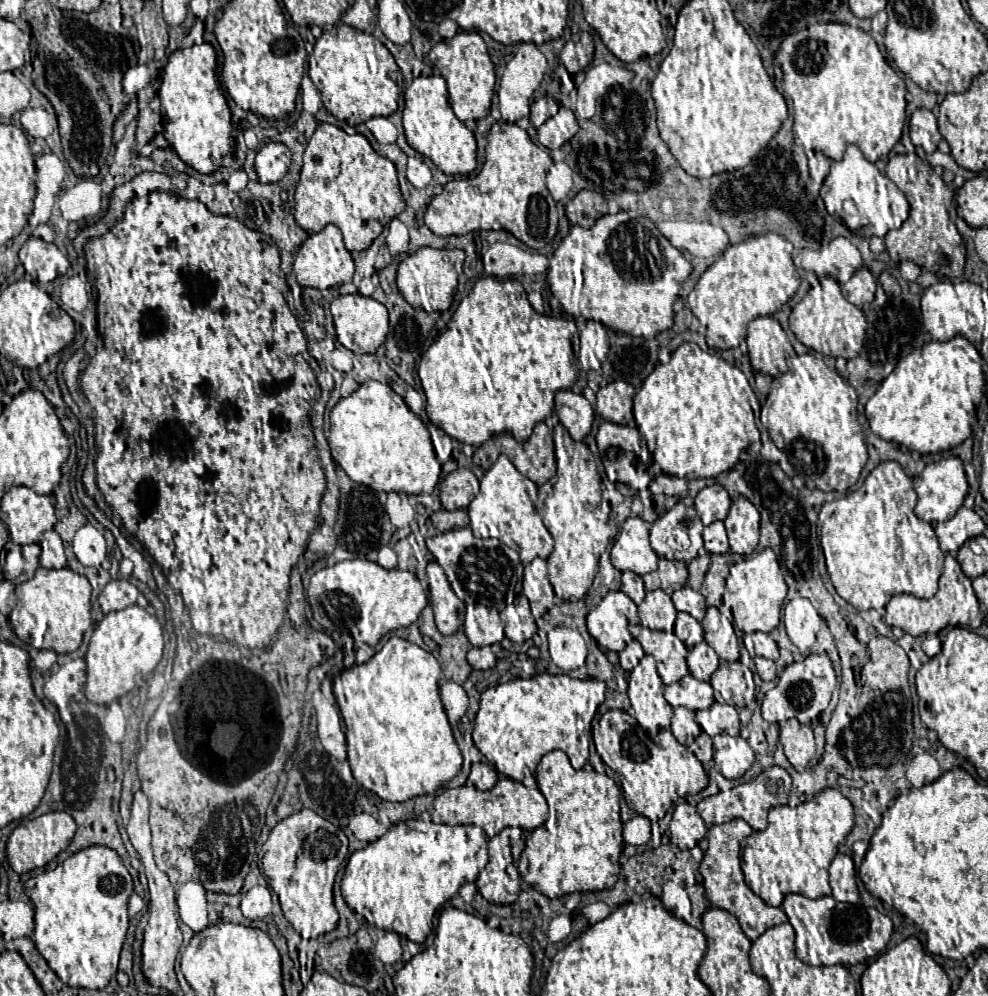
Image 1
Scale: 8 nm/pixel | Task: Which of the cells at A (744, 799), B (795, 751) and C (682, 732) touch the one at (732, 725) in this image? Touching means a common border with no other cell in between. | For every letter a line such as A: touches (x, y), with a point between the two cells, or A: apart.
A: apart
B: apart
C: touches (696, 722)

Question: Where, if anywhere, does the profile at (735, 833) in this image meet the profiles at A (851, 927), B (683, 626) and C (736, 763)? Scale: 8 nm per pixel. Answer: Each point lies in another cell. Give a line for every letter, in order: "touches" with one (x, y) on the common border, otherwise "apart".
A: touches (785, 913)
B: apart
C: apart

